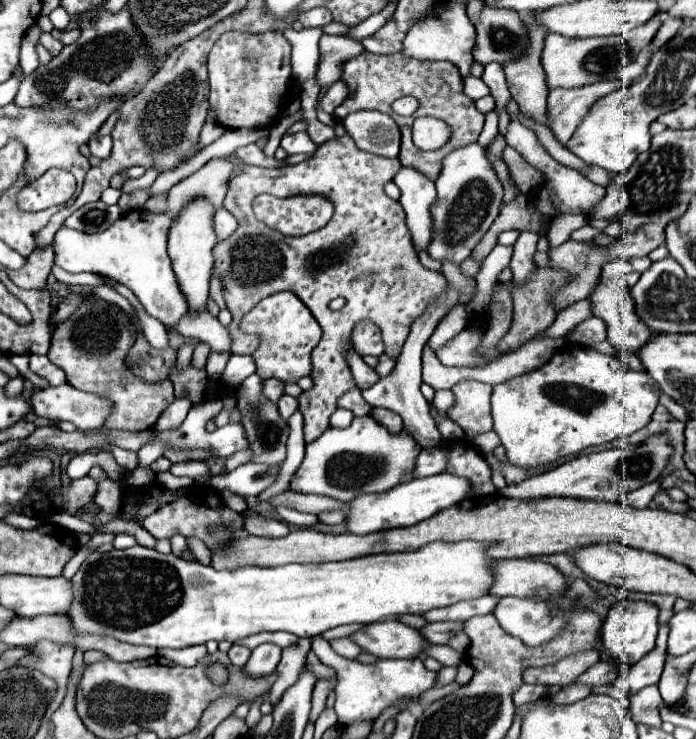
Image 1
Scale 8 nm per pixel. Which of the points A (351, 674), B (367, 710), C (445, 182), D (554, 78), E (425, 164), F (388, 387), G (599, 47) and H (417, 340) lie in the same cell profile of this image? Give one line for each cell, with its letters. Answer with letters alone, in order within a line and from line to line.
A B
C
D G
E
F H

